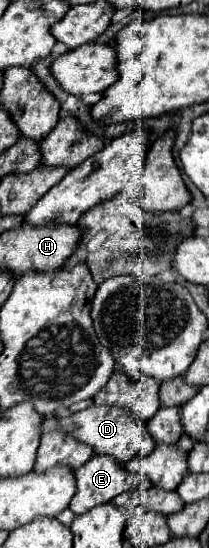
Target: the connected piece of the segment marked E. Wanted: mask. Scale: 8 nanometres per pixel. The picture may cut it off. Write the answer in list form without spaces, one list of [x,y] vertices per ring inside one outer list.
[[[107,454],[91,456],[83,468],[75,470],[75,478],[77,492],[69,504],[75,514],[89,512],[93,506],[113,500],[141,482],[141,474],[129,472],[125,466],[119,466],[115,458],[107,458]]]

